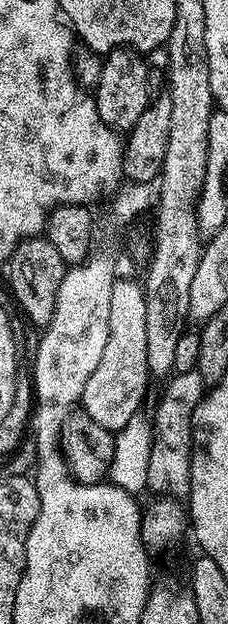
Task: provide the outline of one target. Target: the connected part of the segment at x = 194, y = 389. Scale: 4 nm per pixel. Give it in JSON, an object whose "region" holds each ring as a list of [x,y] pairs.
{"region":[[[198,370],[175,372],[166,381],[167,389],[159,400],[153,415],[154,446],[149,454],[147,488],[155,494],[172,498],[187,498],[191,495],[191,423],[193,410],[203,401],[205,385]]]}

